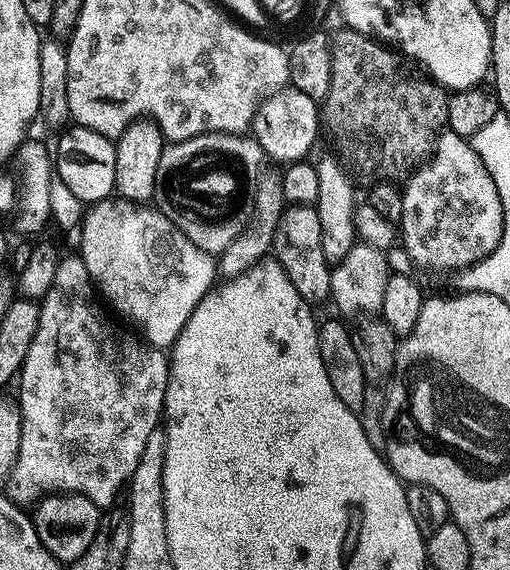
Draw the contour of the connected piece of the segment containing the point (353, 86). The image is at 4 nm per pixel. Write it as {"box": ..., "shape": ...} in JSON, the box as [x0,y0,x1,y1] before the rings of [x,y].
{"box":[319,28,449,184],"shape":[[[341,28],[337,35],[334,33],[329,51],[331,78],[327,96],[319,106],[319,122],[324,133],[326,130],[333,141],[332,153],[339,159],[350,179],[358,178],[364,184],[397,184],[408,179],[410,174],[432,158],[437,137],[446,129],[449,94],[445,87],[418,69],[396,49],[368,34],[360,34],[358,30]]]}

